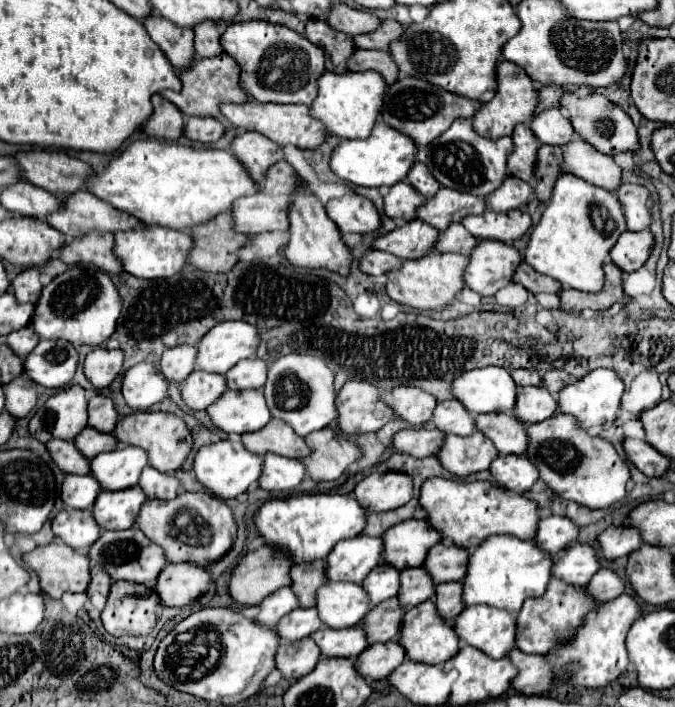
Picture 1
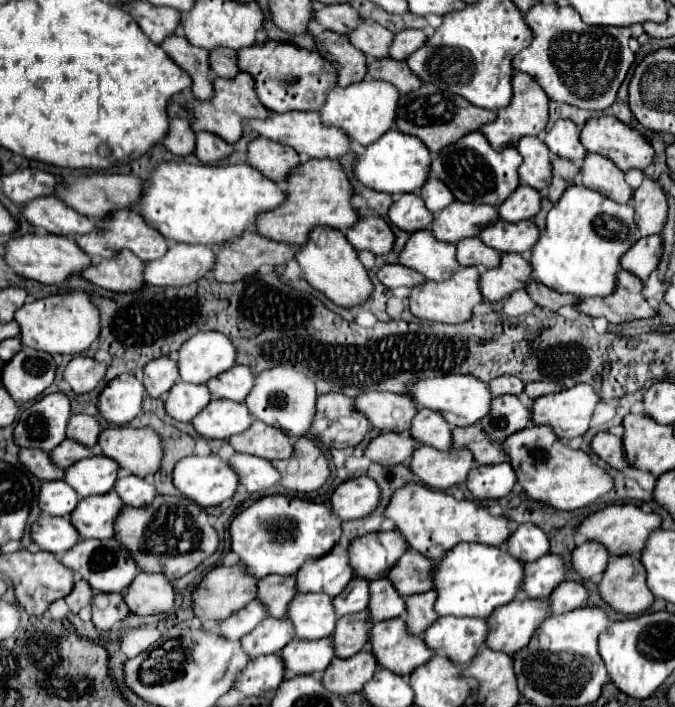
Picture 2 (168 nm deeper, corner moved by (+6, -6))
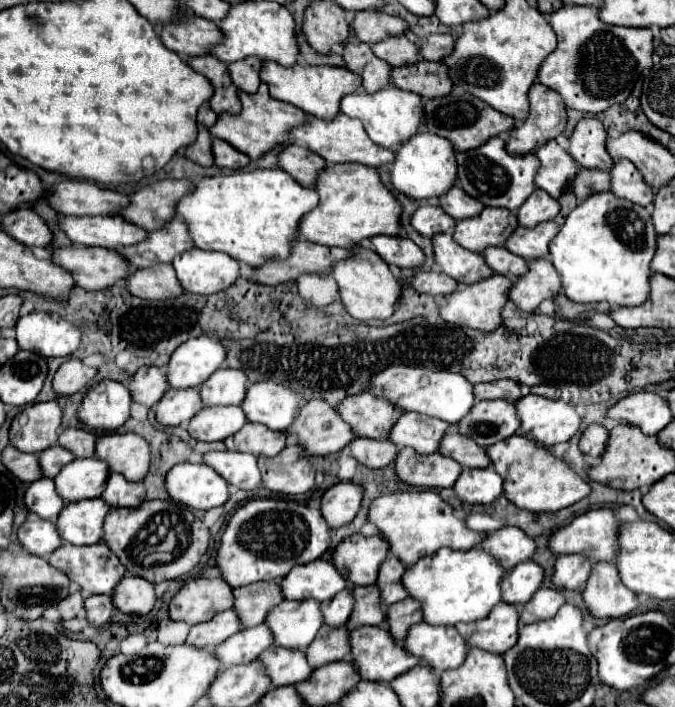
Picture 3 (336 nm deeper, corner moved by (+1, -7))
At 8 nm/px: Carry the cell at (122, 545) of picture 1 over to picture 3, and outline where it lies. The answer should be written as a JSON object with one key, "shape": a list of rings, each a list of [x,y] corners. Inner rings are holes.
{"shape":[[[64,543],[62,547],[58,547],[52,555],[50,555],[50,563],[68,573],[68,577],[80,585],[80,589],[86,595],[94,595],[94,593],[106,593],[110,595],[116,585],[120,583],[120,579],[126,575],[124,565],[120,563],[120,559],[108,549],[108,545],[104,543],[96,543],[96,545],[86,545],[86,547],[78,547],[72,543]]]}

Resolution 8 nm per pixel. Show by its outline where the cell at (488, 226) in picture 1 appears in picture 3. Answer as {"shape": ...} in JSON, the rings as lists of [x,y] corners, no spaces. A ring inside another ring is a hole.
{"shape":[[[554,221],[540,223],[532,229],[518,225],[512,237],[508,237],[508,241],[504,243],[504,247],[522,259],[538,259],[548,255],[548,243],[554,239],[558,231],[560,227]]]}

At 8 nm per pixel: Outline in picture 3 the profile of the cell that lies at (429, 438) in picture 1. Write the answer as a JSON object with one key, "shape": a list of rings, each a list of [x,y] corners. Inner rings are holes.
{"shape":[[[356,437],[348,447],[352,457],[370,469],[382,469],[392,465],[398,453],[398,447],[392,445],[392,441],[374,441],[366,437]]]}

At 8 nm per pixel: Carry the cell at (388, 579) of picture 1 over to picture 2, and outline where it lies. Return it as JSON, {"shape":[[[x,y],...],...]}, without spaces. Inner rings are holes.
{"shape":[[[351,580],[351,584],[347,584],[347,588],[333,598],[333,606],[335,606],[335,614],[337,618],[347,616],[347,614],[355,614],[367,608],[367,580]]]}

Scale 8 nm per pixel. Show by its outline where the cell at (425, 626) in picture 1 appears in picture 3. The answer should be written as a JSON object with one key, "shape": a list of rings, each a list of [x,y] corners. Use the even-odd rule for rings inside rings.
{"shape":[[[386,625],[354,629],[350,633],[350,645],[358,673],[378,683],[390,683],[420,663],[418,657],[412,657],[402,645],[392,641]]]}

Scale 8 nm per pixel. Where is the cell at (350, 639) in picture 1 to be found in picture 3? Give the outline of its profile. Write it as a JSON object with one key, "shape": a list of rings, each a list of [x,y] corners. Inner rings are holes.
{"shape":[[[272,645],[266,649],[260,659],[266,665],[268,675],[272,677],[272,683],[276,687],[282,685],[296,685],[306,681],[312,675],[312,667],[306,661],[306,653],[300,649],[284,649],[278,645]]]}

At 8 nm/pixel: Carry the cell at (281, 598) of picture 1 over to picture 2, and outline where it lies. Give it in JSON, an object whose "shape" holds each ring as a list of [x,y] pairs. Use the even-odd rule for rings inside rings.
{"shape":[[[253,600],[243,610],[221,620],[217,632],[221,636],[225,636],[227,640],[241,640],[247,632],[251,632],[265,618],[267,618],[267,612],[265,612],[263,604],[259,604],[259,600]]]}

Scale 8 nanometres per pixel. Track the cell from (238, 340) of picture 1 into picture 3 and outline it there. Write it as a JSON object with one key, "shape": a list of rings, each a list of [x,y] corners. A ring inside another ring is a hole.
{"shape":[[[192,337],[180,345],[166,367],[168,383],[176,389],[200,387],[216,369],[222,367],[226,349],[210,337]]]}

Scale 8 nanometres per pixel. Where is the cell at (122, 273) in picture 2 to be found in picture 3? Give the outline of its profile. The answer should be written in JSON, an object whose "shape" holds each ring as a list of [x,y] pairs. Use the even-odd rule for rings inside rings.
{"shape":[[[156,263],[146,269],[130,271],[124,285],[140,299],[168,299],[182,295],[182,287],[170,263]]]}

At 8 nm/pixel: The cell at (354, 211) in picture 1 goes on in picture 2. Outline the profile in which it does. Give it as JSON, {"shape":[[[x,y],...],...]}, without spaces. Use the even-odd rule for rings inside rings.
{"shape":[[[361,216],[359,222],[347,230],[347,240],[357,250],[369,250],[373,254],[389,254],[393,250],[395,234],[383,218]]]}

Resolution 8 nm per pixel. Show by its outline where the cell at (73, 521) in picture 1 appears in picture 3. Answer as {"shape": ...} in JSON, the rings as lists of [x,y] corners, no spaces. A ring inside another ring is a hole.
{"shape":[[[38,517],[28,519],[18,529],[18,539],[28,553],[40,555],[40,557],[48,557],[50,553],[54,553],[64,543],[64,539],[60,537],[54,523],[38,519]]]}

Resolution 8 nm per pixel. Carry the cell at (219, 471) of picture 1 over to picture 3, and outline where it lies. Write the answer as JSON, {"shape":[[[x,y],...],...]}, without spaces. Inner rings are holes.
{"shape":[[[204,463],[174,465],[166,477],[166,489],[174,501],[202,511],[220,507],[230,499],[228,481]]]}

